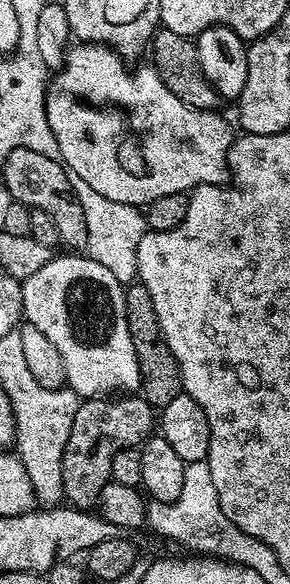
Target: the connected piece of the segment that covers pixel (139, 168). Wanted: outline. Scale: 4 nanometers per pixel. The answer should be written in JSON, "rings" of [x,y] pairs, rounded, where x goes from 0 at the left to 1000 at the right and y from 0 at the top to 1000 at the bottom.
{"rings":[[[272,72],[234,80],[217,115],[172,132],[162,146],[169,223],[183,223],[183,236],[197,236],[197,257],[210,257],[210,276],[231,293],[272,300],[290,312],[307,312],[307,318],[321,318],[321,325],[334,325],[334,332],[362,332],[362,339],[376,339],[390,346],[469,353],[521,349],[541,339],[569,339],[569,332],[610,332],[614,329],[645,332],[655,330],[659,324],[697,315],[769,315],[790,301],[783,265],[797,255],[797,245],[817,238],[814,228],[797,228],[779,202],[752,199],[759,195],[752,190],[669,185],[638,175],[624,175],[624,168],[610,168],[610,161],[597,161],[597,154],[583,154],[583,147],[569,147],[569,140],[548,132],[548,125],[517,115],[507,115],[510,118],[479,116],[469,123],[448,123],[424,110],[434,110],[428,98],[390,87],[386,82],[369,82],[355,75]]]}

